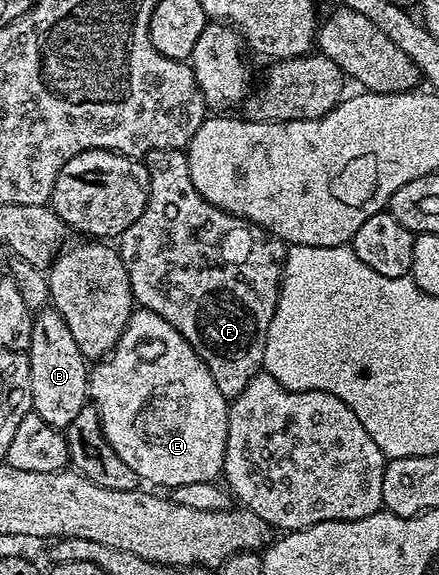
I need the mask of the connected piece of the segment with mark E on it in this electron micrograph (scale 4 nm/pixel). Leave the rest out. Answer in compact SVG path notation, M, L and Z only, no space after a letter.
M141 309L135 310L131 314L128 325L124 329L120 341L114 346L113 352L93 364L88 375L88 395L99 413L103 436L107 439L108 445L116 451L120 461L124 461L125 465L138 474L142 481L155 483L158 487L169 489L180 485L196 485L196 481L212 483L222 475L224 449L228 441L228 417L230 416L228 401L224 397L224 393L220 393L220 389L216 389L216 381L212 381L212 373L208 373L208 365L204 365L204 361L195 353L192 345L188 345L188 341L184 341L181 333L172 325L168 325L168 321L164 321L164 317Z

